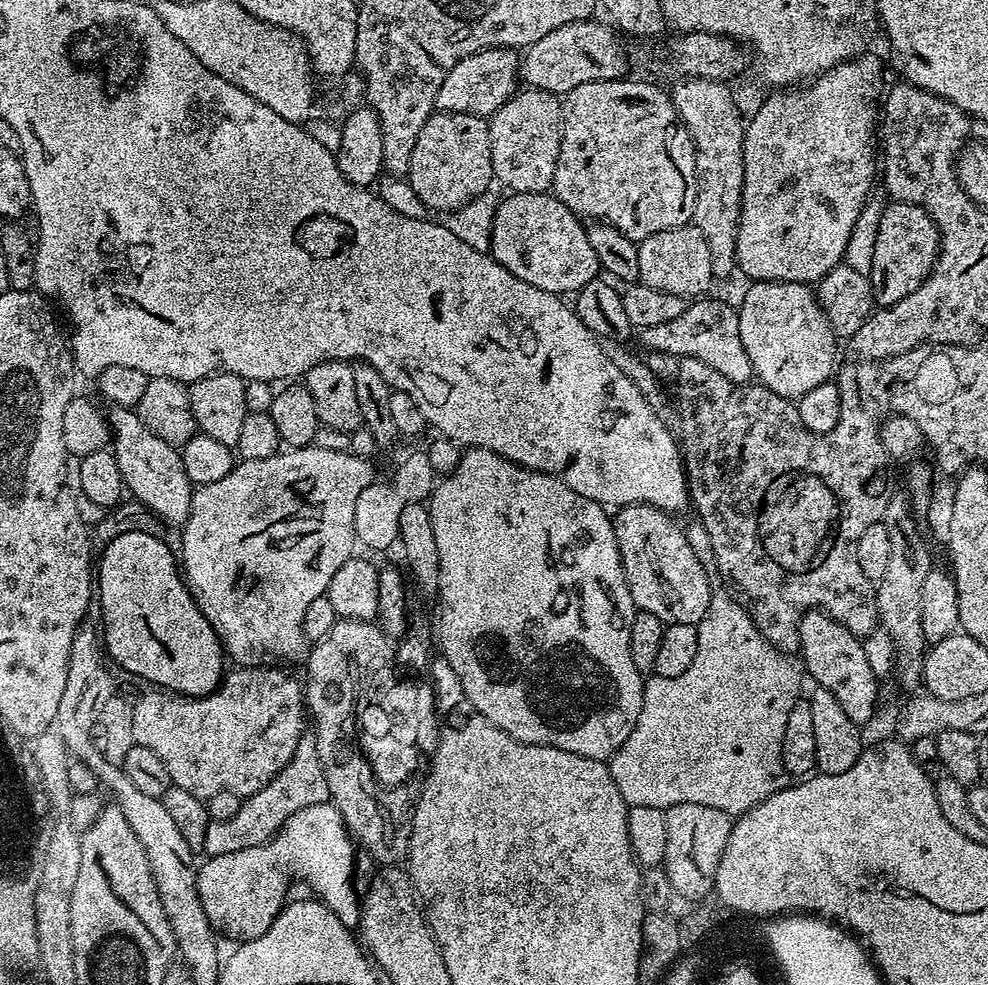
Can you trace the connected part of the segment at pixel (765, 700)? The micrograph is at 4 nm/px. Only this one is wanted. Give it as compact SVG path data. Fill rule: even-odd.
M713 591L706 618L702 618L696 625L698 630L698 654L694 654L694 662L690 662L690 670L686 674L678 674L676 678L662 678L655 674L649 675L644 682L642 694L642 710L638 713L638 722L634 722L634 730L630 730L630 738L622 742L622 746L607 761L610 774L614 778L614 786L618 786L618 794L630 806L654 806L655 808L669 808L682 802L694 802L698 806L714 806L714 810L727 812L735 818L742 812L748 812L758 802L765 800L767 796L785 787L786 773L782 766L782 734L786 734L786 722L790 719L790 710L794 710L797 700L801 699L800 672L791 655L780 652L754 626L747 607L741 604L731 591Z

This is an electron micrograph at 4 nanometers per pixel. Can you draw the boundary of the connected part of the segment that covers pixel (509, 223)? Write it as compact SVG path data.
M551 191L513 192L497 203L492 223L490 255L506 266L514 278L557 294L575 294L586 282L597 279L602 269L590 246L585 221L575 216Z

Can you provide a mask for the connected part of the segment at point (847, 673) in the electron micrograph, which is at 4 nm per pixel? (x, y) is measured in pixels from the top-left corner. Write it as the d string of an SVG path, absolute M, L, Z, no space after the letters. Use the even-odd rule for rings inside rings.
M813 610L811 612L808 612L804 615L802 618L802 622L800 623L800 651L799 655L801 657L804 656L804 664L803 667L806 669L808 667L808 672L810 675L813 676L814 679L816 679L815 683L819 685L819 687L825 688L826 690L830 690L830 694L834 694L835 700L839 702L842 706L842 711L847 714L847 716L850 718L850 722L854 722L855 724L859 724L861 726L867 726L868 723L872 720L872 715L876 712L876 699L880 696L880 688L878 685L876 685L876 672L874 669L872 669L872 660L870 657L868 657L868 652L866 649L863 648L861 637L858 637L853 634L850 630L846 630L846 626L842 626L839 624L837 620L835 620L834 617L828 616L825 614L825 612L819 611L819 610Z

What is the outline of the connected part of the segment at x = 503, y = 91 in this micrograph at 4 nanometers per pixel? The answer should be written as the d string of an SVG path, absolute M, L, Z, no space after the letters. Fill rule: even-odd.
M487 48L470 54L446 74L446 82L438 86L436 108L454 114L474 114L491 118L518 91L521 57L514 48Z

